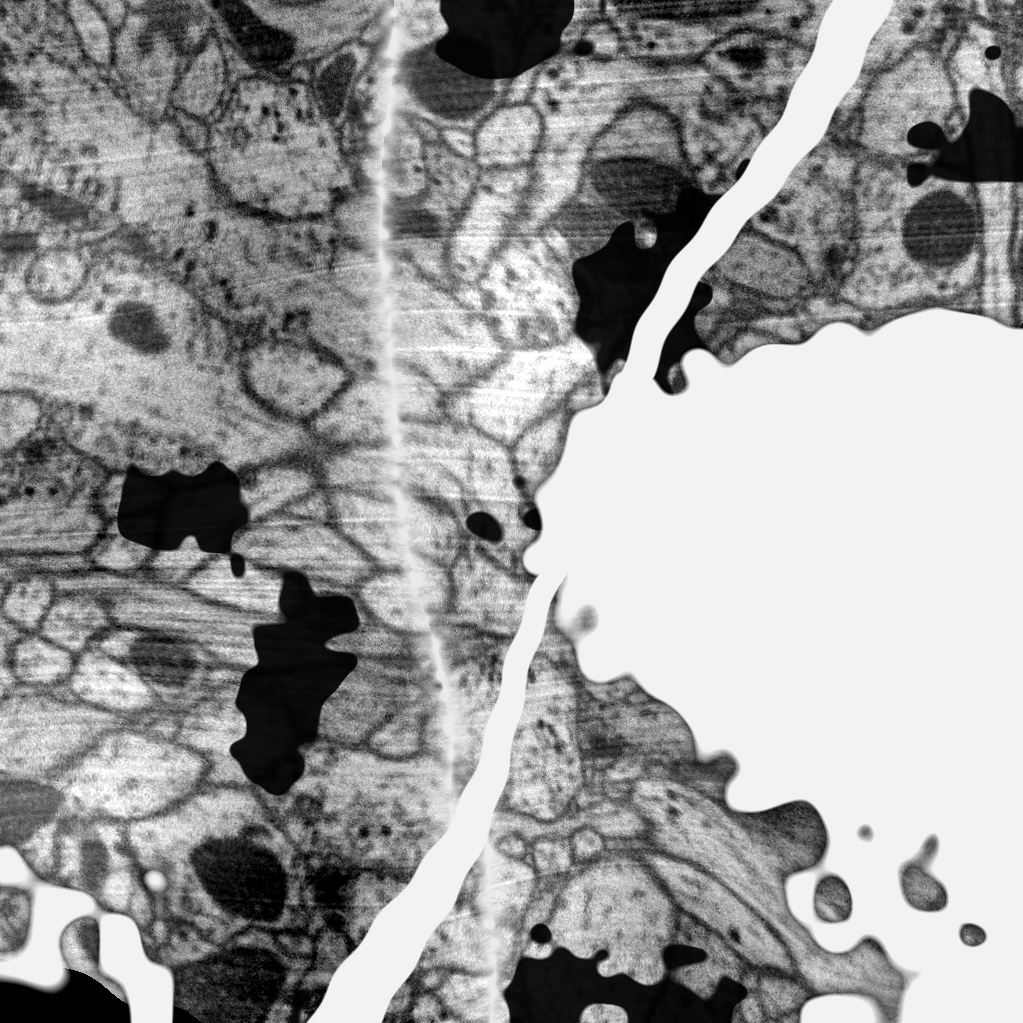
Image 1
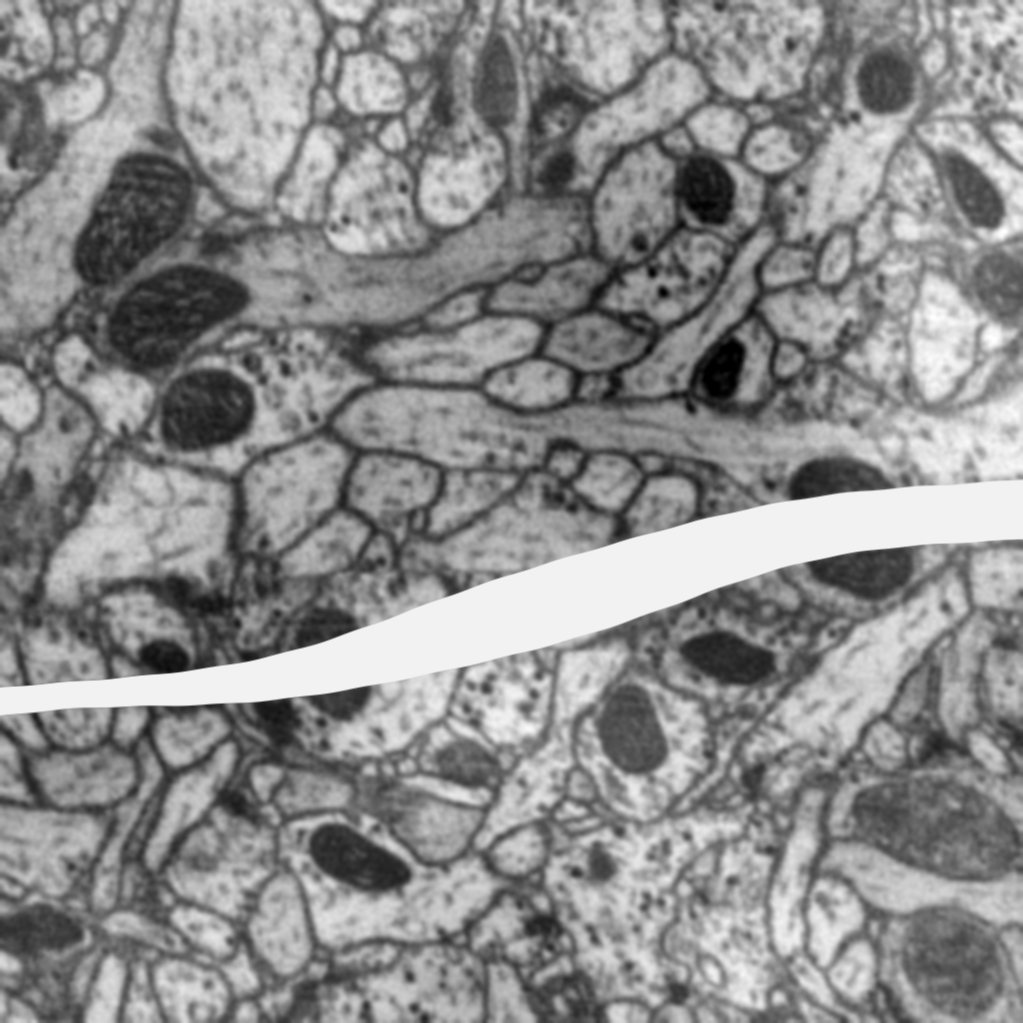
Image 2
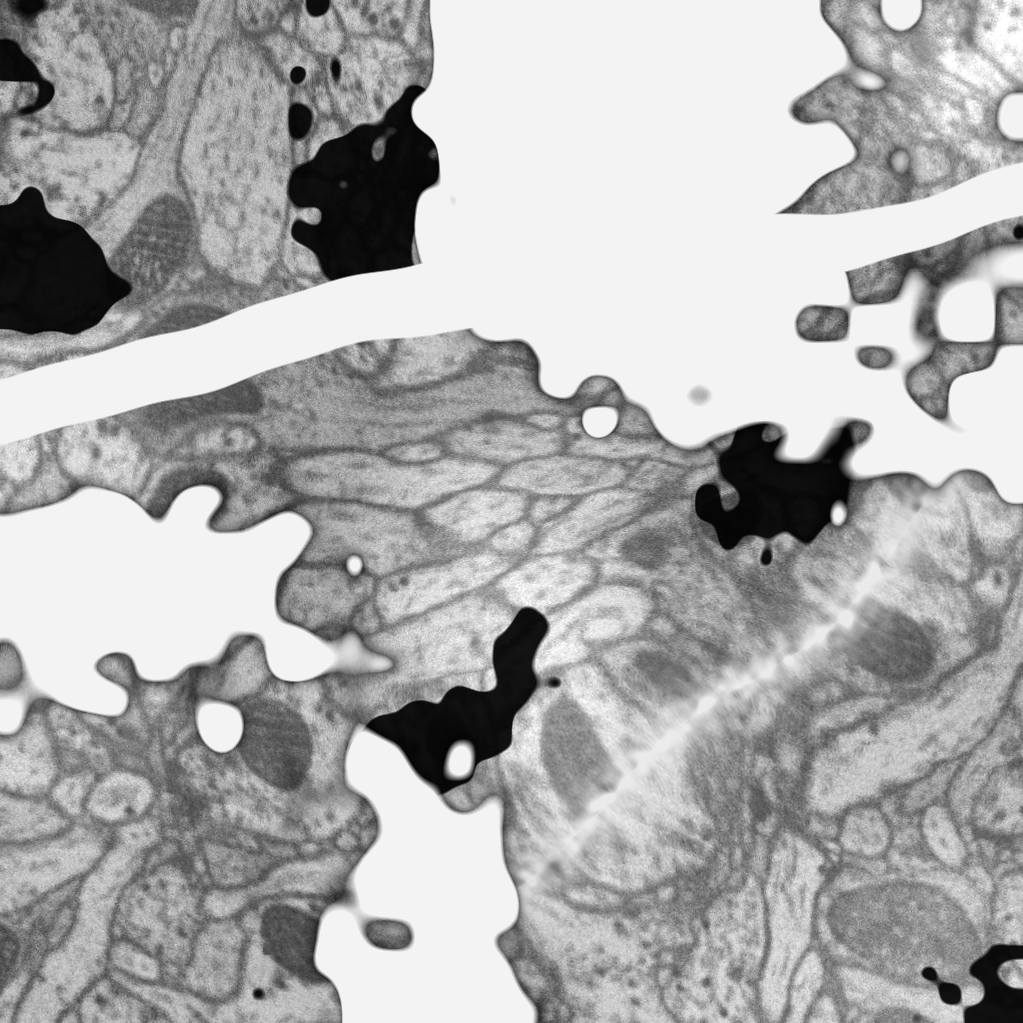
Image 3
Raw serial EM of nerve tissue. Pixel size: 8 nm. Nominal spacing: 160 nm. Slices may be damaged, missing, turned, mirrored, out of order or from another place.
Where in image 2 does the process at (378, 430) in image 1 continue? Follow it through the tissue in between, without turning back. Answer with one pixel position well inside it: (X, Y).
(610, 479)

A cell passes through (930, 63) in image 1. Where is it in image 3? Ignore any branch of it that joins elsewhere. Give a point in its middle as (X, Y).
(217, 972)

